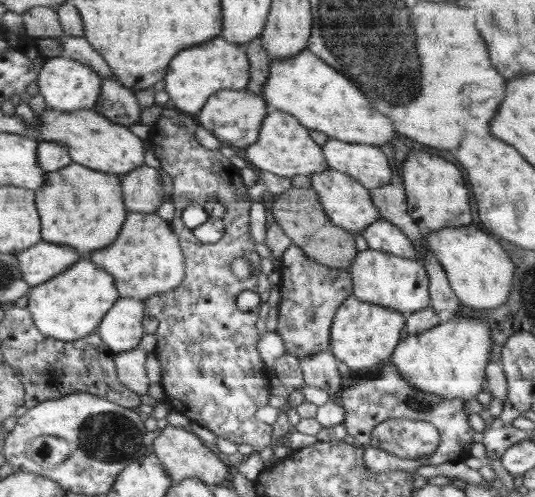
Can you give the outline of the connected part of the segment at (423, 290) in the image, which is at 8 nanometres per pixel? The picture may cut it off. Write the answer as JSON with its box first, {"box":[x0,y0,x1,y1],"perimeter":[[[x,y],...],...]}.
{"box":[349,249,428,314],"perimeter":[[[366,249],[360,251],[349,267],[353,278],[353,295],[360,301],[376,303],[378,306],[390,307],[400,313],[412,314],[428,306],[427,267],[420,260],[400,257],[383,250]]]}

